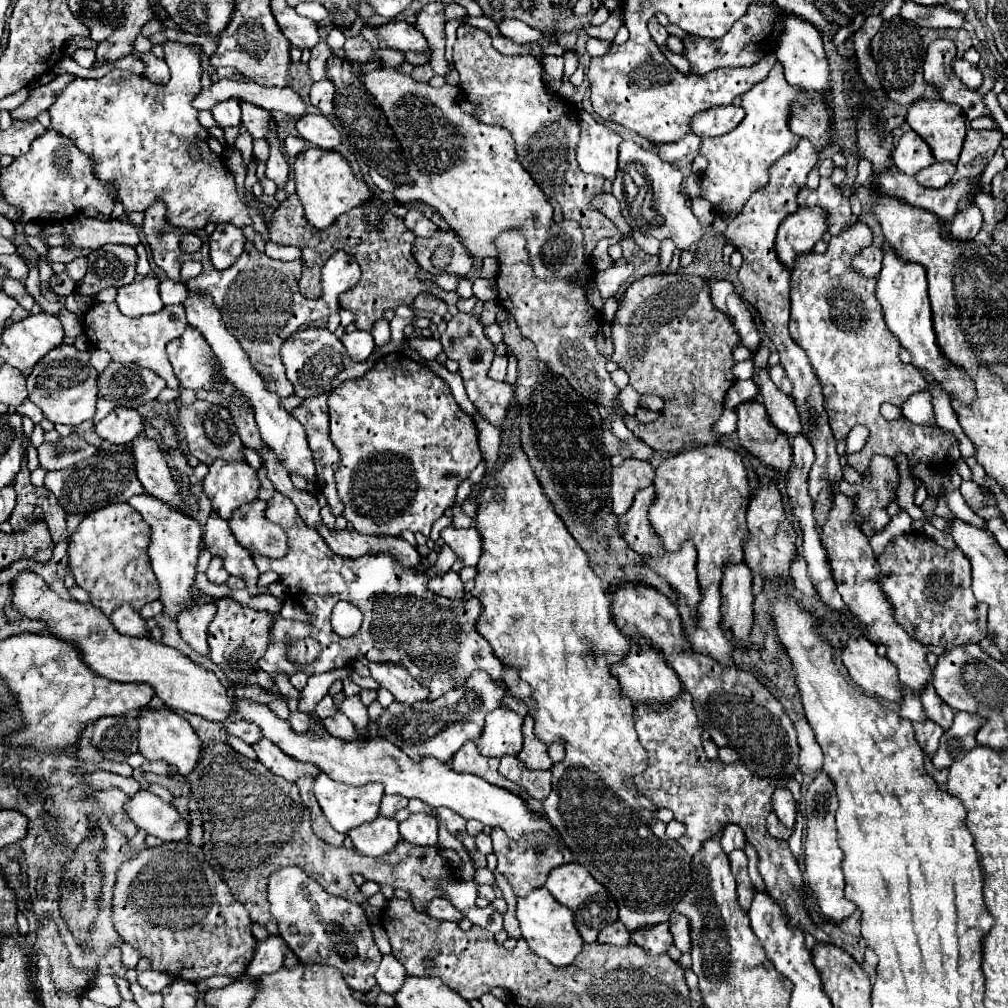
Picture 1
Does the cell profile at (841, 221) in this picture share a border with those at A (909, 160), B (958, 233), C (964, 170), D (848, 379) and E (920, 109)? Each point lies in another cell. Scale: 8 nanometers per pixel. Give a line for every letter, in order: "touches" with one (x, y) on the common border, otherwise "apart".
A: apart
B: apart
C: apart
D: touches (844, 228)
E: apart

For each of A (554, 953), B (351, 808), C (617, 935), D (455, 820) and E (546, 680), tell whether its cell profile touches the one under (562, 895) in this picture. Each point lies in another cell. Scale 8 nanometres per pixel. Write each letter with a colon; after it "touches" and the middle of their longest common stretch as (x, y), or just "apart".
A: touches (569, 910)
B: apart
C: touches (603, 928)
D: apart
E: touches (601, 884)

